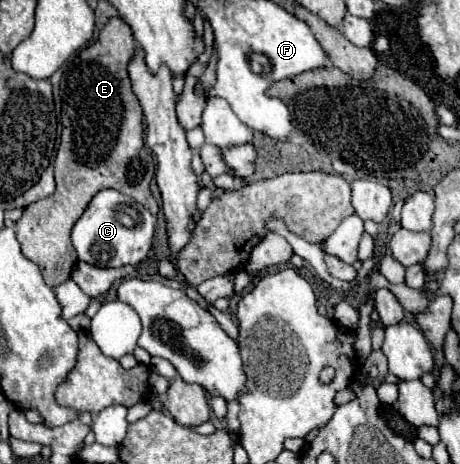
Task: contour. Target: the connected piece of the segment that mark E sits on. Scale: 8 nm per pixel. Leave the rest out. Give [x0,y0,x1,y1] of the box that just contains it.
[16,17,158,287]

